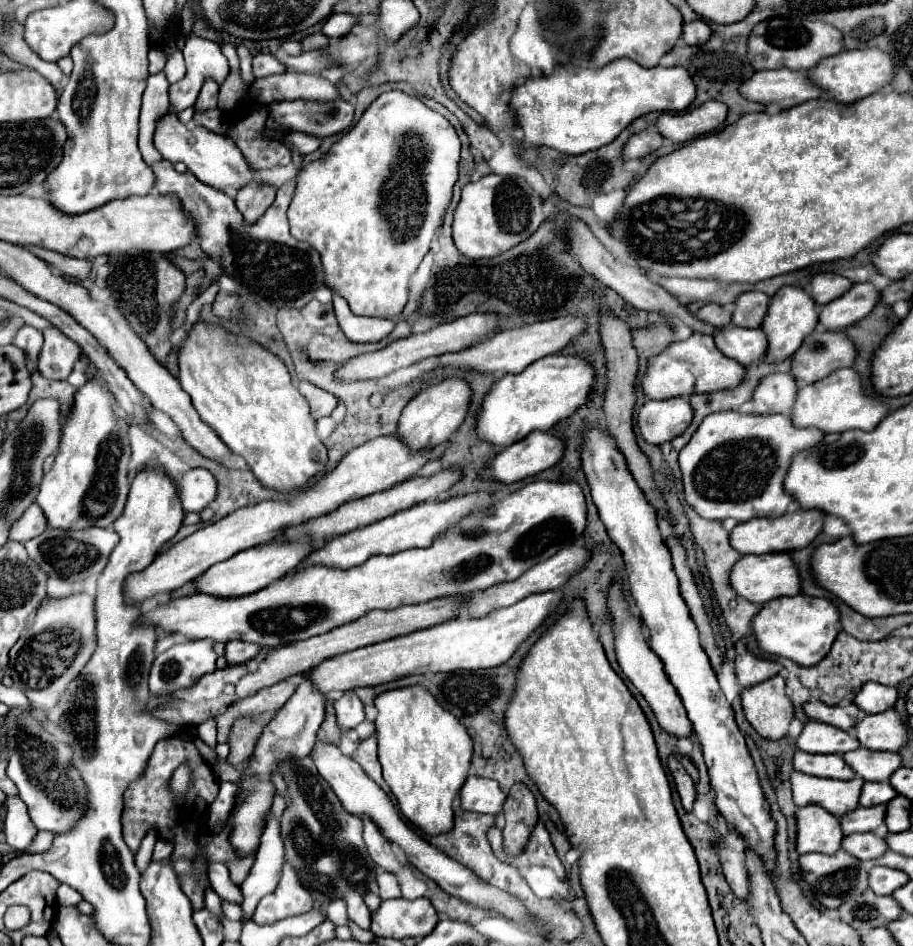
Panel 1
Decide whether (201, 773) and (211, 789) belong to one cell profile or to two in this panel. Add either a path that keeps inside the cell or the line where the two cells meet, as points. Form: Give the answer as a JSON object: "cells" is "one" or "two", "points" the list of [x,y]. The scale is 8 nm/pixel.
{"cells":"one","points":[[208,780]]}

